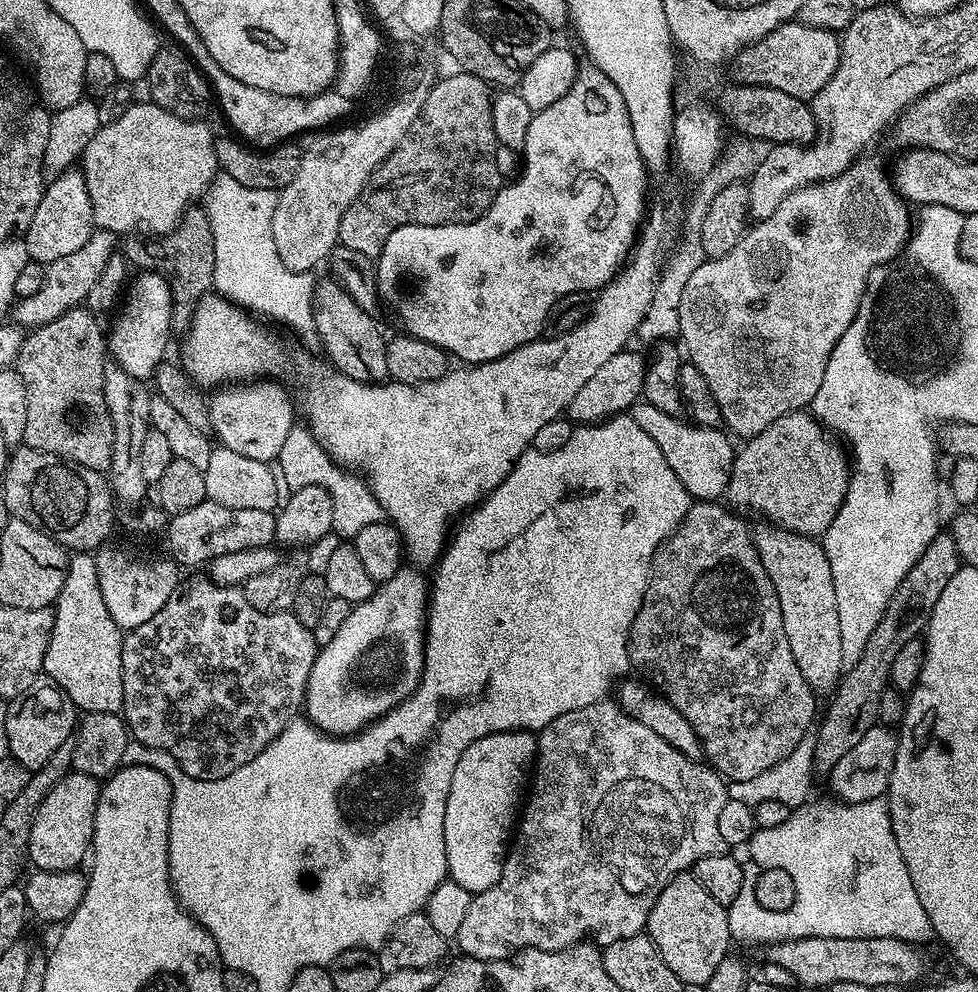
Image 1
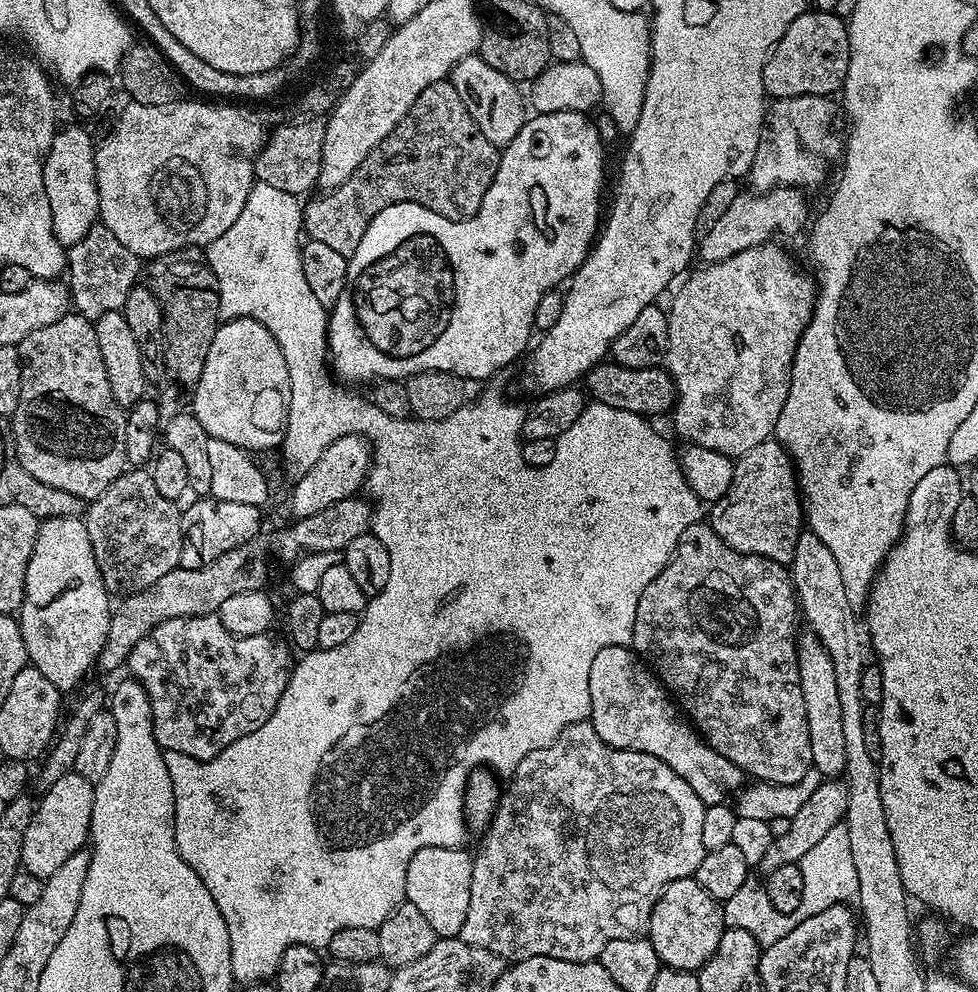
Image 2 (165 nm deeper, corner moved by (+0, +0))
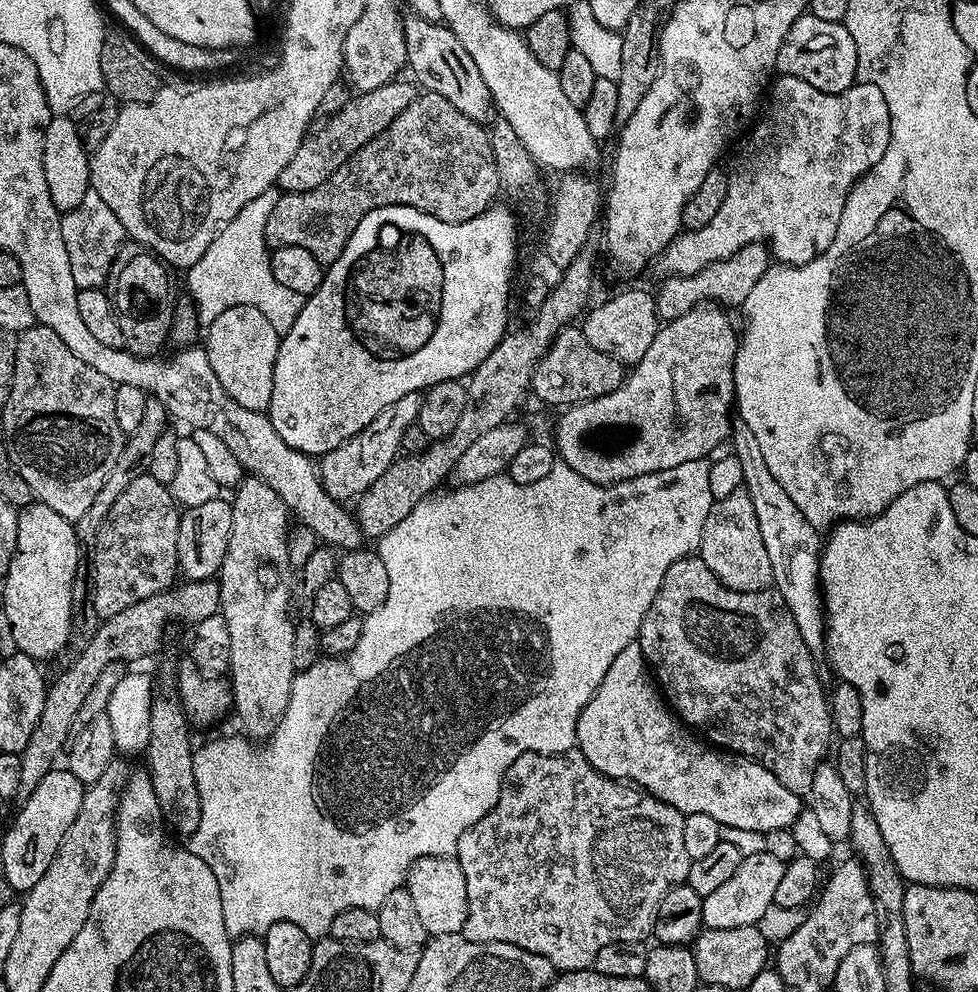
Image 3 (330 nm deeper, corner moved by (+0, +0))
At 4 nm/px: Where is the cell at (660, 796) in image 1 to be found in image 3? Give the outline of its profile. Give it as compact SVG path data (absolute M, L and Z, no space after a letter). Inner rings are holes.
M579 750L563 752L557 756L527 752L514 758L514 762L506 770L503 782L498 786L494 806L458 838L455 860L461 864L462 874L465 875L468 899L468 913L462 935L470 942L510 942L534 954L542 954L542 958L546 958L551 962L553 969L560 972L591 969L594 958L598 950L602 950L602 946L610 946L614 942L647 941L647 936L653 935L652 927L662 898L675 884L683 884L688 879L690 861L686 854L686 845L682 842L684 817L685 813L662 802L657 796L651 796L643 788L603 776L598 770L594 770L594 766L590 766L590 762L586 762Z

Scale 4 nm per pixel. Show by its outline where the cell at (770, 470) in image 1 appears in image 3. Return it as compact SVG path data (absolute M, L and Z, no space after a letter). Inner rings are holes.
M746 490L712 501L698 555L730 590L762 592L772 584L770 554L766 554L766 542L762 542L762 530L758 530L758 517L754 515L754 506Z

